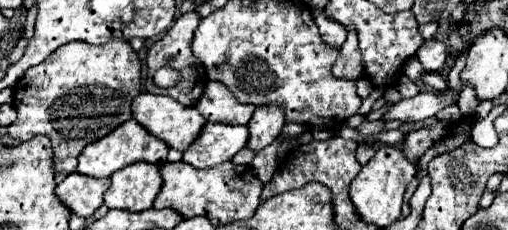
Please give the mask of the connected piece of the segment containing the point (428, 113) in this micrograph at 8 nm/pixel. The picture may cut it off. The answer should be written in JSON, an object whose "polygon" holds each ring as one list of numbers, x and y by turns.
{"polygon":[[449,90,447,94,437,92,419,92,415,98,401,100,399,104,391,106,383,120,401,120,401,122,423,122,427,118,433,118,441,108,455,104,455,94]]}

